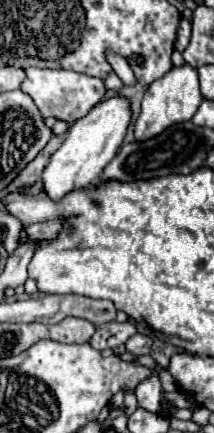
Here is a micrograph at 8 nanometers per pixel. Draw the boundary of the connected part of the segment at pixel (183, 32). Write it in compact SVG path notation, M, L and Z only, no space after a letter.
M182 20L180 22L180 28L178 28L178 38L176 38L174 48L178 52L182 52L188 46L188 42L190 42L190 22L188 20Z

